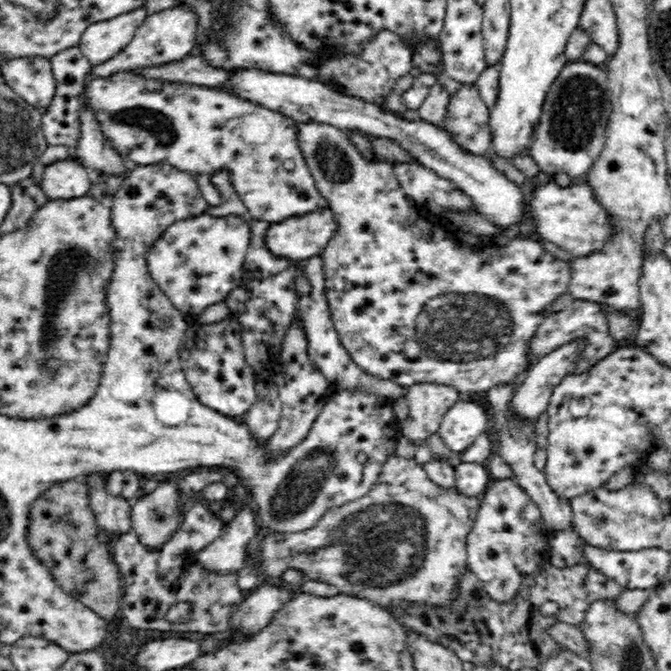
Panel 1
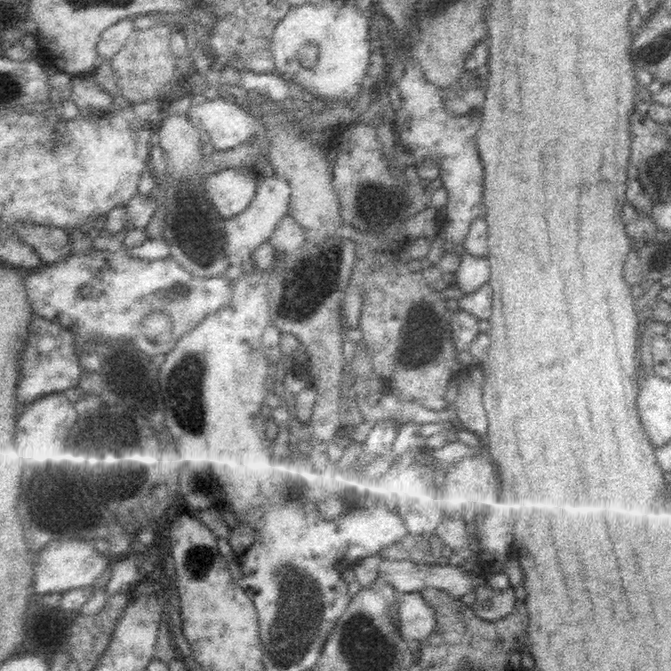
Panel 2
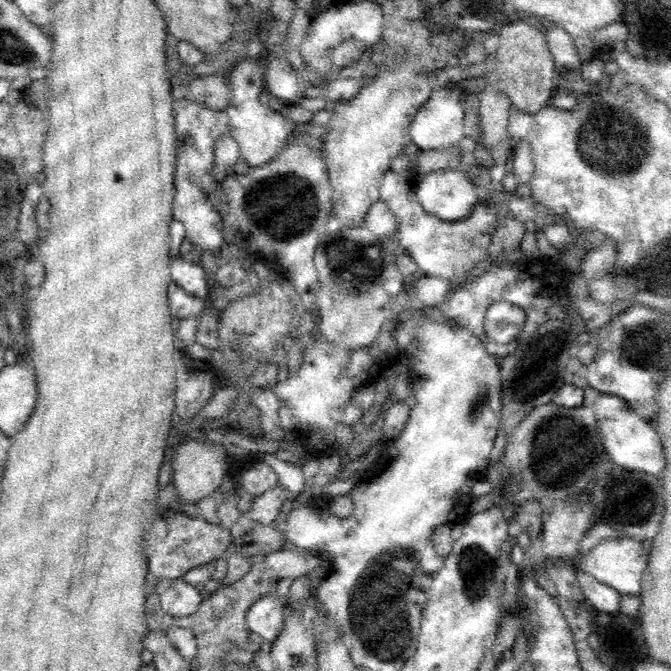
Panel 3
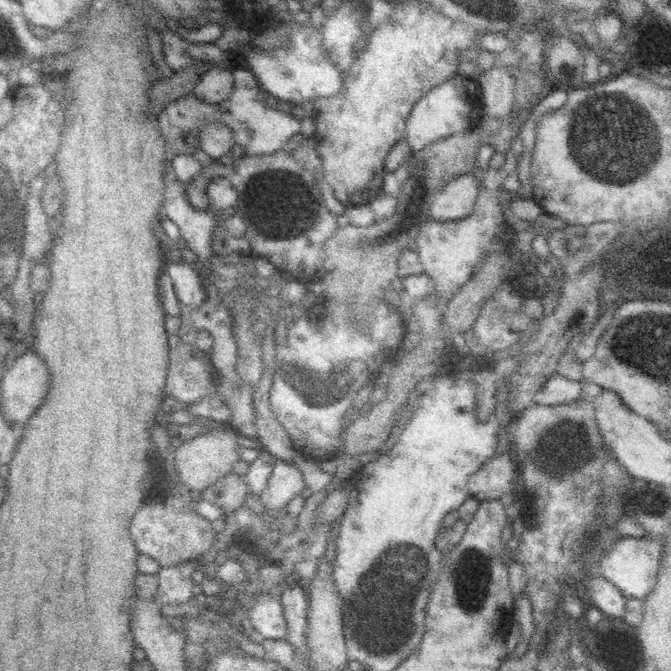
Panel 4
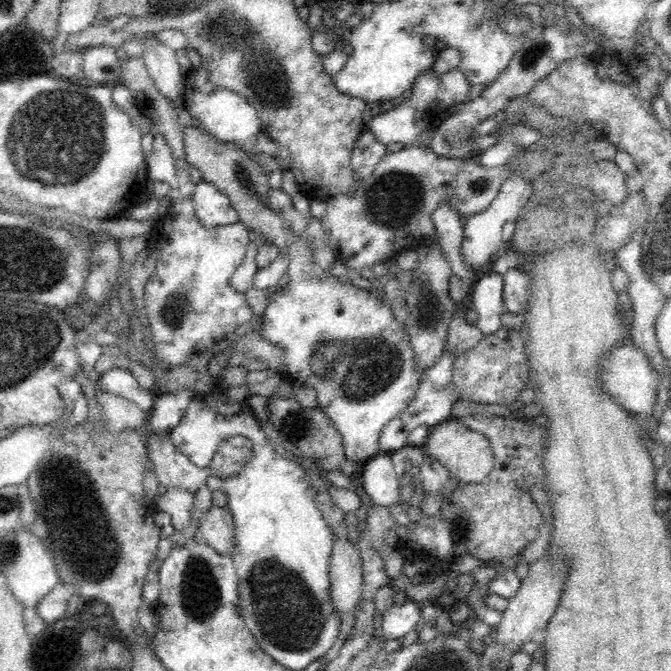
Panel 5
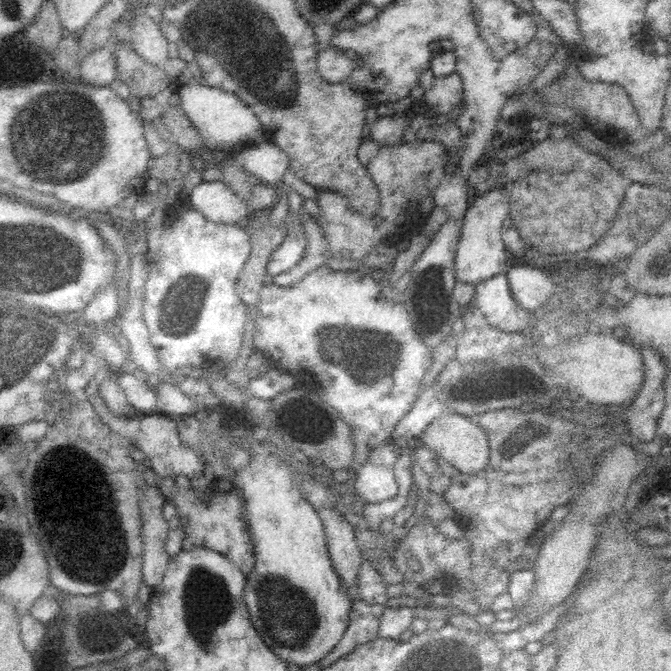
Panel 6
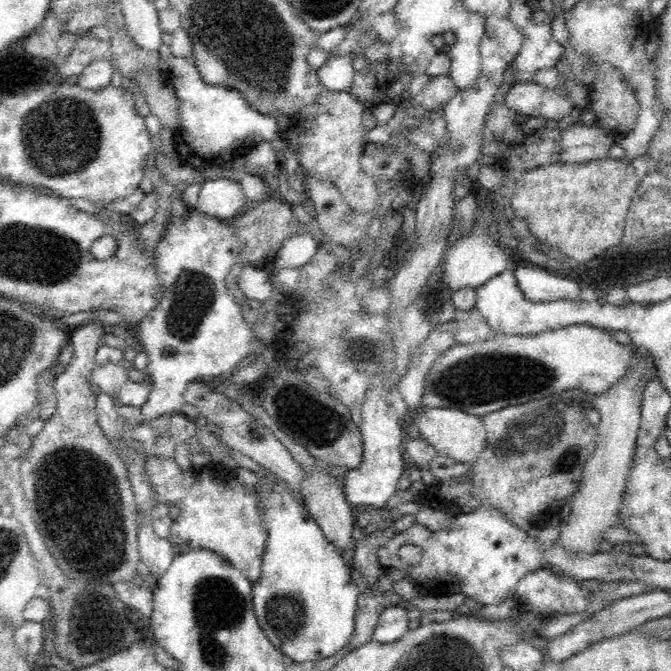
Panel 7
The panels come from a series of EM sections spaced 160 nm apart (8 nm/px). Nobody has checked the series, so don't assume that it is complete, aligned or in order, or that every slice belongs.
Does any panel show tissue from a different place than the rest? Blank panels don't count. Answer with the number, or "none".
1

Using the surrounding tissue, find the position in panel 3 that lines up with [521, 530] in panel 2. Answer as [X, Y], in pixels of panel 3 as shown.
[154, 530]

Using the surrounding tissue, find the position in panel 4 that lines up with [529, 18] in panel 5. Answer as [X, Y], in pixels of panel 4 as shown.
[141, 18]

